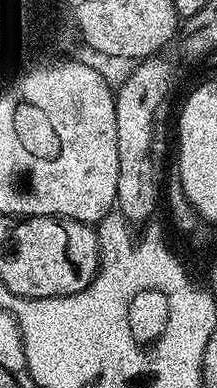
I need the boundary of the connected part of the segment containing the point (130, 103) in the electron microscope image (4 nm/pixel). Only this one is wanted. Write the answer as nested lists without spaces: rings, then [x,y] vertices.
[[[147,58],[136,63],[127,81],[115,92],[117,118],[117,211],[132,225],[143,226],[161,204],[161,180],[155,177],[151,147],[155,144],[155,115],[167,100],[171,88],[171,64],[163,58]]]

